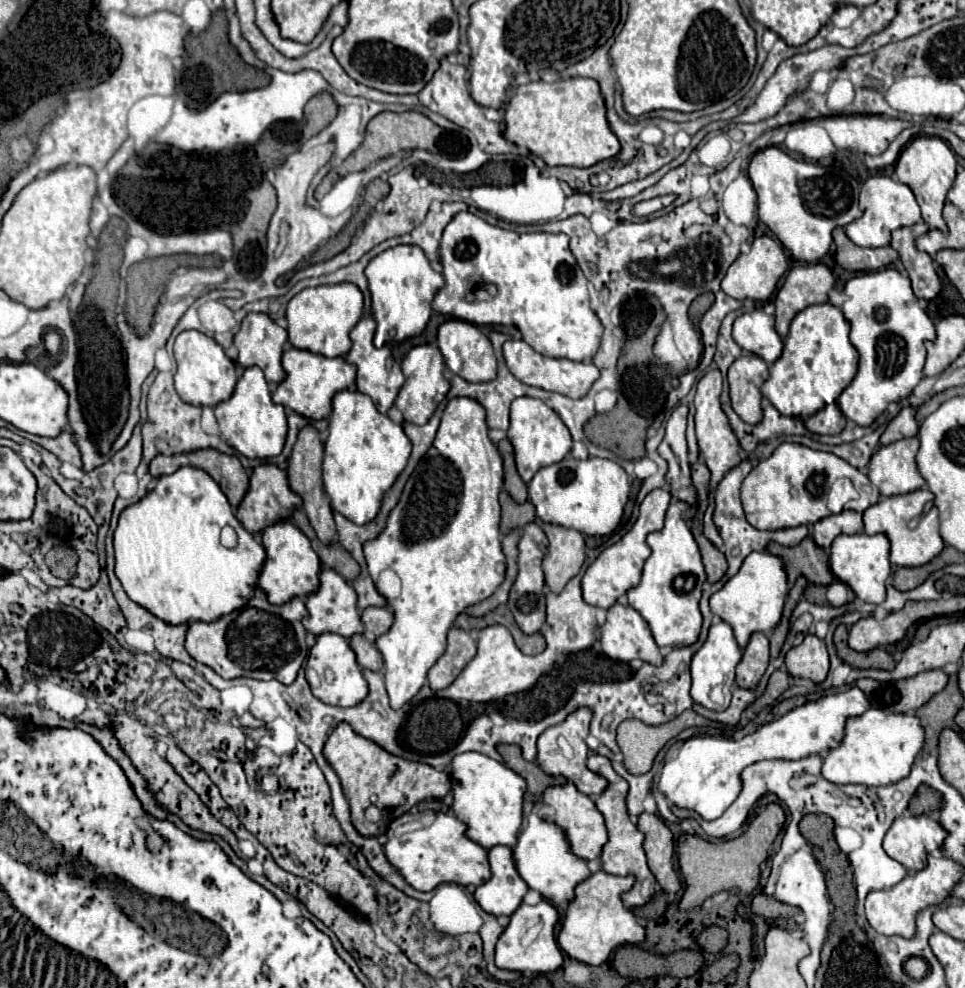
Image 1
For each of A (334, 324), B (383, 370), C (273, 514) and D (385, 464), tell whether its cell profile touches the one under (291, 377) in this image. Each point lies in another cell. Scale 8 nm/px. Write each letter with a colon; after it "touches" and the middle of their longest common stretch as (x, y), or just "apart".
A: touches (315, 352)
B: touches (355, 367)
C: apart
D: touches (334, 395)

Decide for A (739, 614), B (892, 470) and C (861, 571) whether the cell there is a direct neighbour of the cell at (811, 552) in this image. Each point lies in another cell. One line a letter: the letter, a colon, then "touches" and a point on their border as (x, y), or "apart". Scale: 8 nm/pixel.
A: touches (783, 564)
B: apart
C: touches (830, 567)

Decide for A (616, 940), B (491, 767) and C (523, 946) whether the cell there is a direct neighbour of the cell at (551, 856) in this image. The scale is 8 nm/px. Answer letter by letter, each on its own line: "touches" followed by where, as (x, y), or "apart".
A: touches (576, 887)
B: touches (518, 833)
C: touches (551, 903)

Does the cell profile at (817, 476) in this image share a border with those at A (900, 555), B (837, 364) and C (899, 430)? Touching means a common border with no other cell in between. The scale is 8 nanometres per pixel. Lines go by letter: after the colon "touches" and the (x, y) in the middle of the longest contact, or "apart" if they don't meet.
A: touches (872, 504)
B: apart
C: apart

